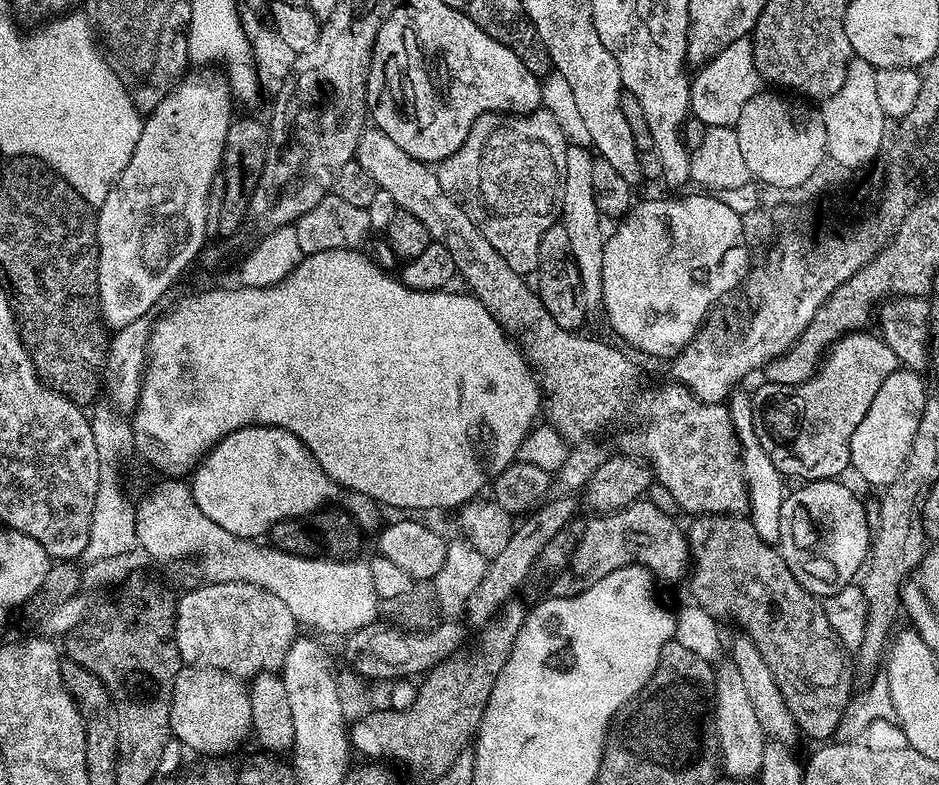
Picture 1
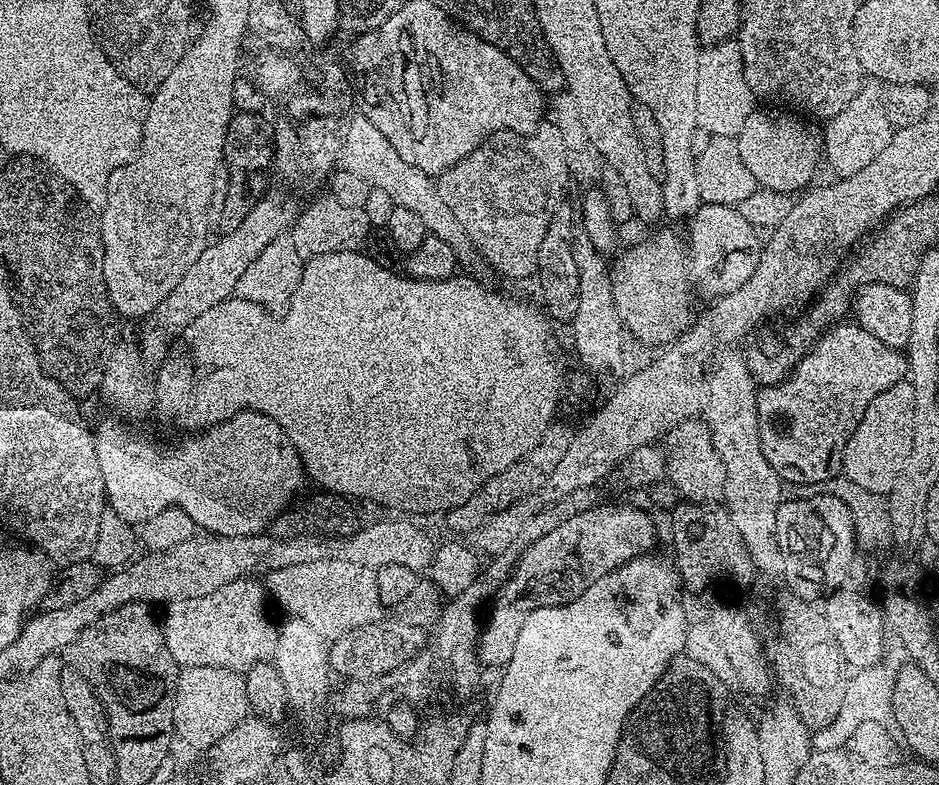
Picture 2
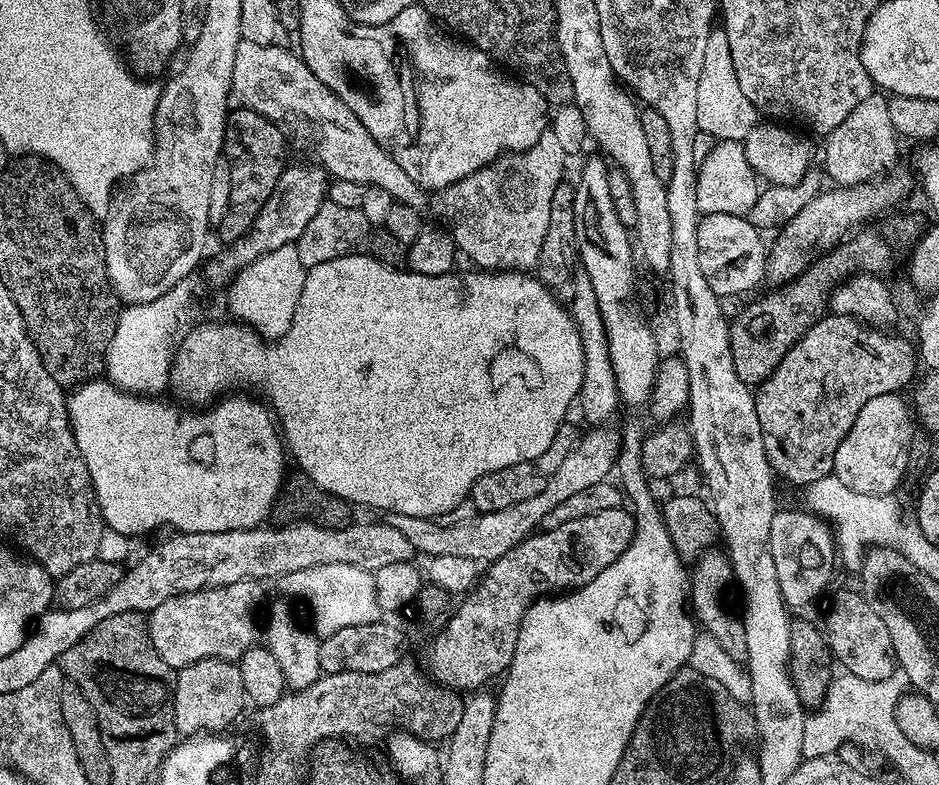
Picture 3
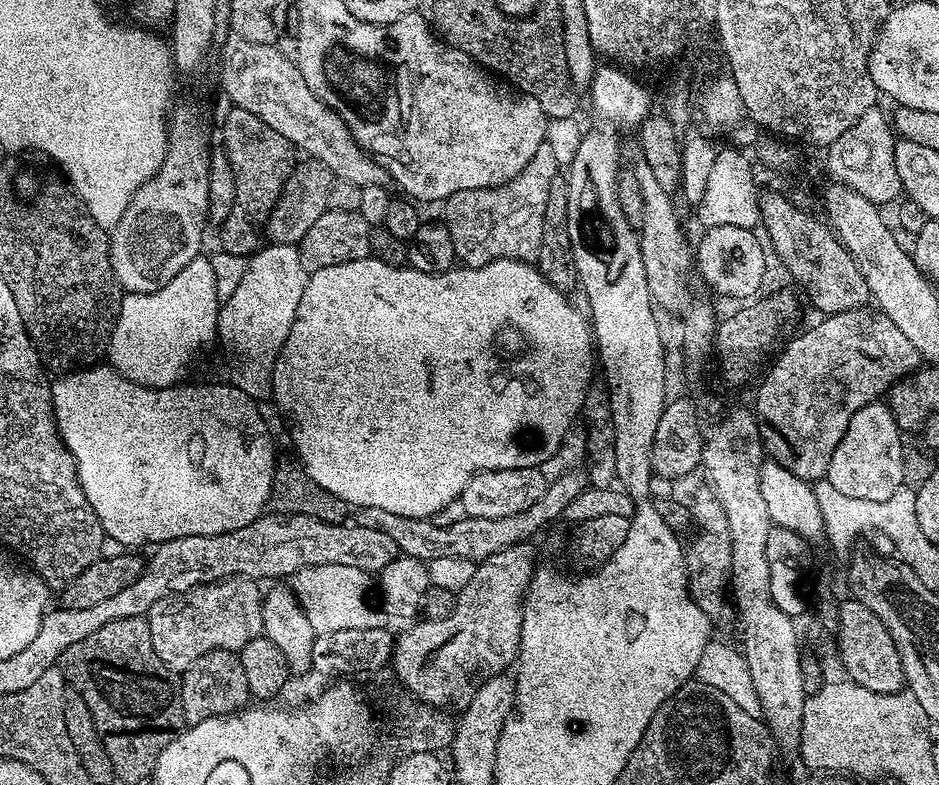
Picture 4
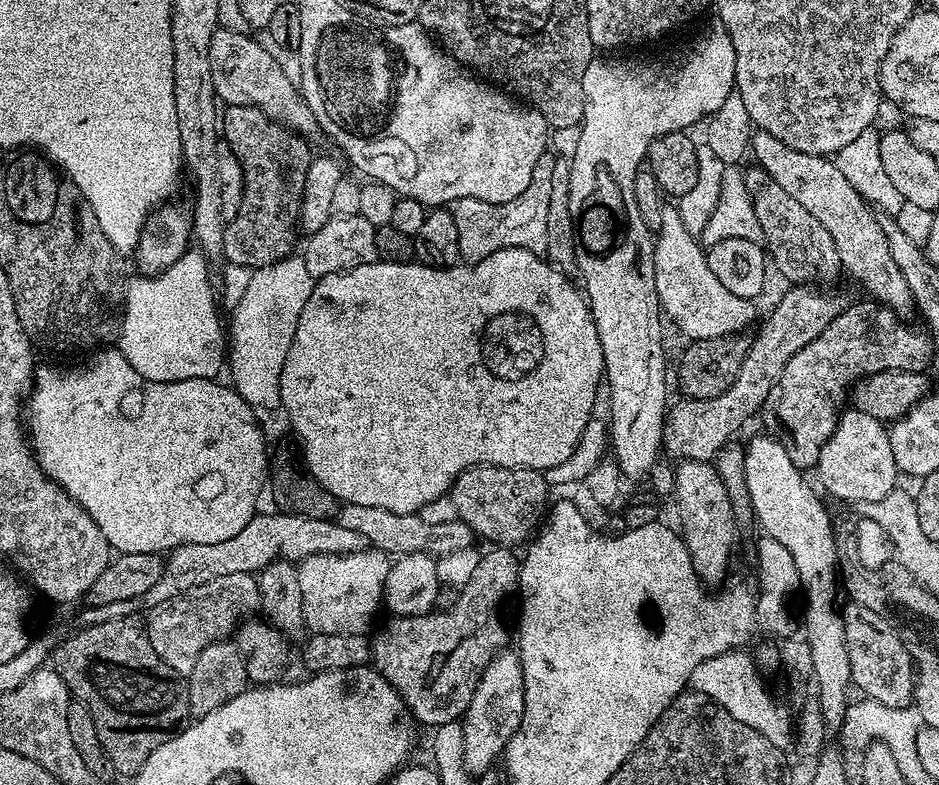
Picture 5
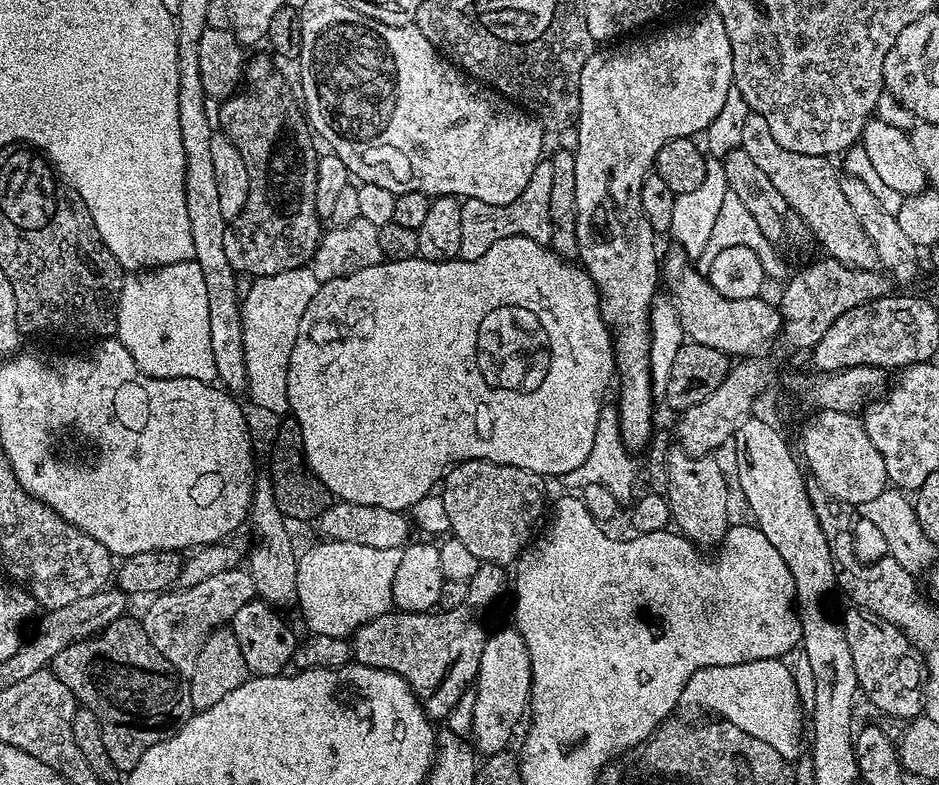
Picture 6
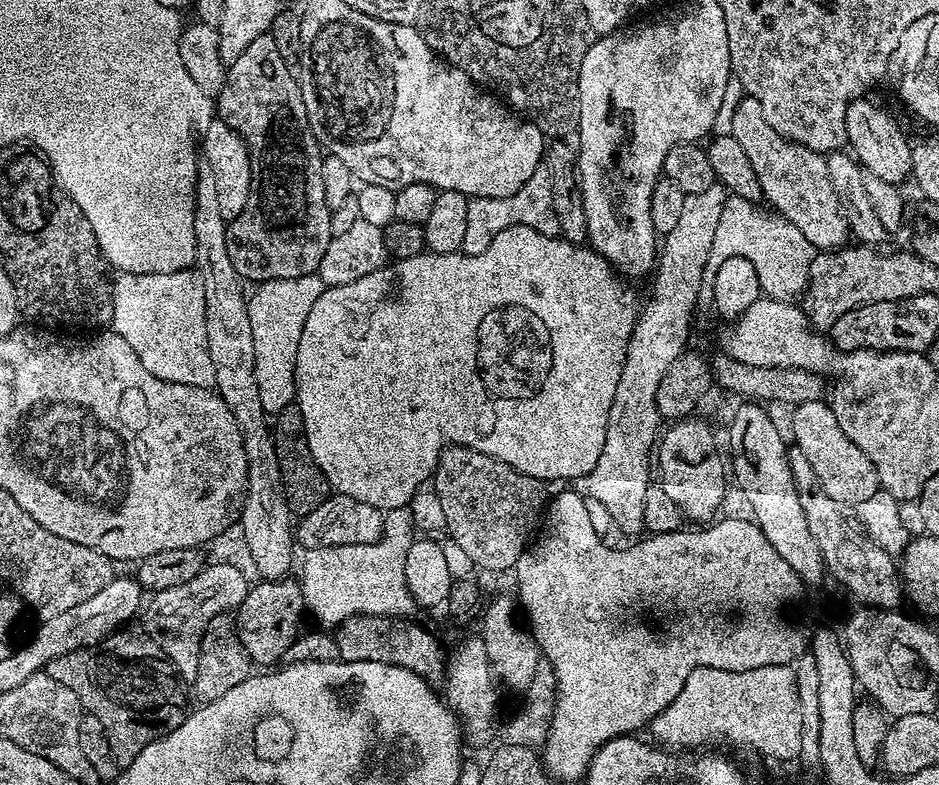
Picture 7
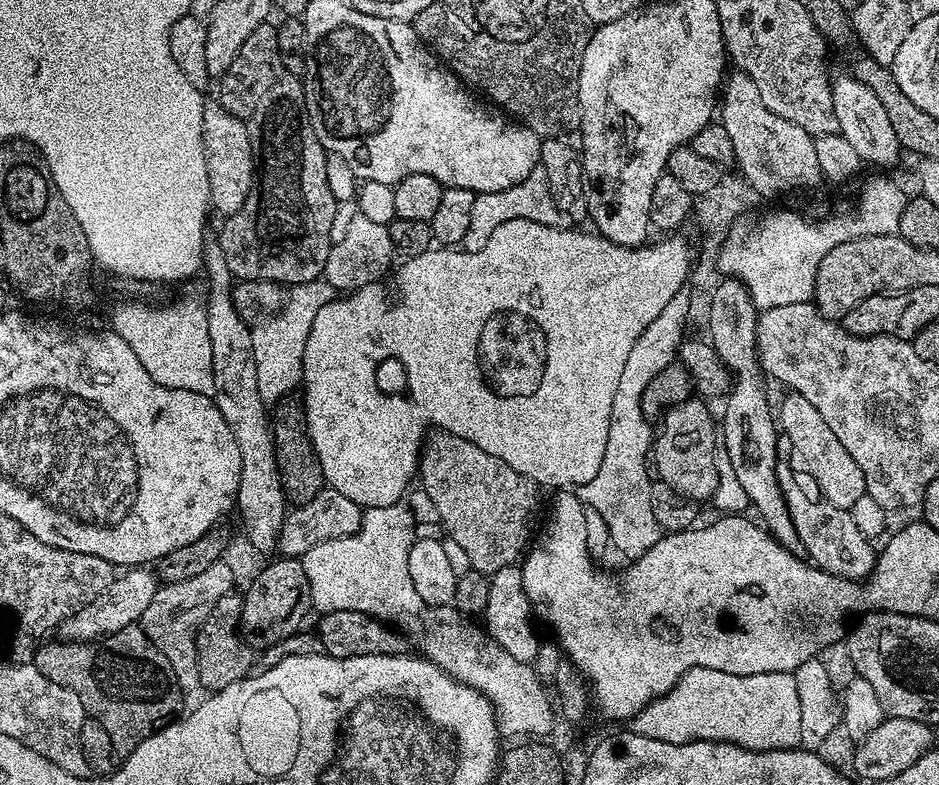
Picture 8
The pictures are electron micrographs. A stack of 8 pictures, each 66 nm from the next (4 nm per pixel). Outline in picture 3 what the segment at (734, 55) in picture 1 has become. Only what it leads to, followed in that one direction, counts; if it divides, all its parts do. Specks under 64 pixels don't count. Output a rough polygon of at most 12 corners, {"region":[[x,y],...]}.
{"region":[[723,31],[706,42],[696,126],[741,141],[758,123]]}

